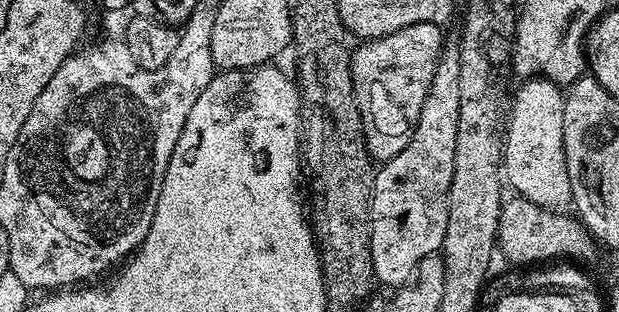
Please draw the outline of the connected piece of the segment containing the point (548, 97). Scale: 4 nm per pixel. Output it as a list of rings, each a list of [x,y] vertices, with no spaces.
[[[528,77],[511,100],[503,138],[503,174],[522,199],[555,212],[572,207],[571,178],[563,150],[564,91],[548,77]]]

